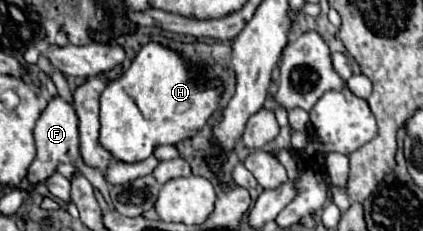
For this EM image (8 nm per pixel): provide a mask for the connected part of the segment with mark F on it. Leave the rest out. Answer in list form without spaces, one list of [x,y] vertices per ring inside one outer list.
[[[56,97],[48,103],[46,111],[40,115],[36,129],[34,129],[34,139],[36,139],[36,159],[28,169],[28,183],[32,187],[44,183],[60,163],[76,163],[80,157],[80,141],[78,141],[78,117],[72,105],[68,105],[62,97]]]

